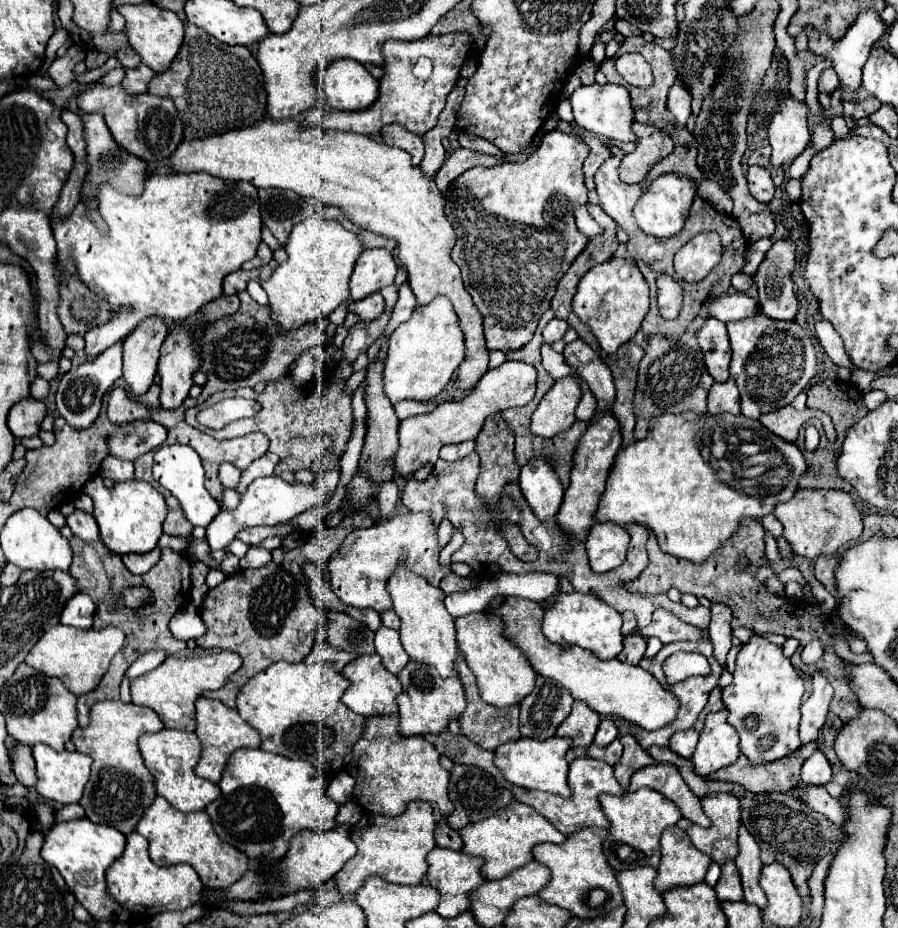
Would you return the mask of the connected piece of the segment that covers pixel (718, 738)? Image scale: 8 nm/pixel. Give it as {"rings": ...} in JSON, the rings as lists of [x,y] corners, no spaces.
{"rings":[[[715,711],[705,717],[705,727],[699,733],[697,749],[691,757],[695,771],[699,777],[719,771],[737,761],[739,751],[739,735],[727,723],[727,711]]]}

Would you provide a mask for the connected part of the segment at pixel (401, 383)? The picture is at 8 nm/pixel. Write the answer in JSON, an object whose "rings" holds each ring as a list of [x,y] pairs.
{"rings":[[[439,295],[431,303],[423,307],[419,305],[413,311],[411,319],[401,323],[393,331],[383,369],[385,393],[393,405],[405,399],[429,401],[443,391],[453,371],[461,365],[463,357],[465,357],[465,341],[459,329],[457,315],[451,307],[451,301]]]}

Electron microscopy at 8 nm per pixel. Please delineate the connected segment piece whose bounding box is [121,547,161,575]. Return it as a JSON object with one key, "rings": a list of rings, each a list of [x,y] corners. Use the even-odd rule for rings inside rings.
{"rings":[[[156,547],[153,551],[145,554],[131,553],[127,555],[122,555],[122,562],[127,565],[127,569],[131,573],[136,575],[145,574],[151,567],[158,562],[160,558],[160,549]]]}

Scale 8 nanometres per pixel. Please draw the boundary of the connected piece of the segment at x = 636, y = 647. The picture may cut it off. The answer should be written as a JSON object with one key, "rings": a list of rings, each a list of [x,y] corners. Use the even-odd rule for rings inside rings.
{"rings":[[[625,635],[623,637],[623,649],[621,655],[617,655],[617,659],[629,663],[629,665],[637,665],[645,655],[645,637],[643,635]]]}

